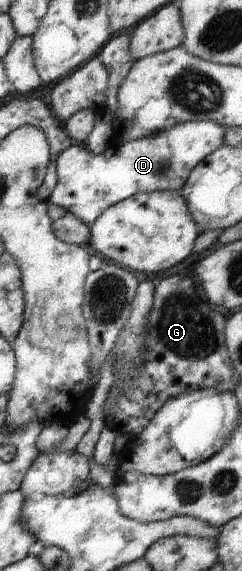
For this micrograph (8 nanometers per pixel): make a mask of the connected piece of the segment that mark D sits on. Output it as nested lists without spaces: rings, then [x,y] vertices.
[[[187,121],[153,136],[130,141],[121,144],[121,146],[109,146],[105,149],[105,152],[98,155],[82,149],[79,145],[71,145],[58,156],[56,162],[57,184],[47,202],[64,208],[67,214],[71,213],[79,218],[81,222],[91,226],[106,208],[137,193],[179,192],[185,181],[190,177],[192,168],[195,168],[208,154],[224,144],[224,130],[224,127],[213,121]]]

